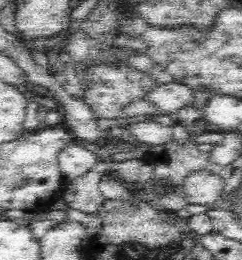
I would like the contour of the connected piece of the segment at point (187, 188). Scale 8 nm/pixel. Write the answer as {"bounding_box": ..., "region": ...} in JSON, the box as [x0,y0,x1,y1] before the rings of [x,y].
{"bounding_box":[183,170,224,206],"region":[[[198,170],[186,177],[183,190],[186,203],[212,206],[221,201],[224,180],[208,170]]]}

